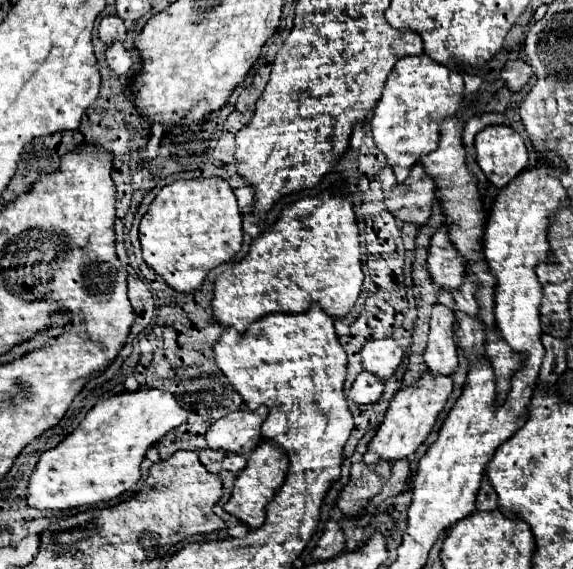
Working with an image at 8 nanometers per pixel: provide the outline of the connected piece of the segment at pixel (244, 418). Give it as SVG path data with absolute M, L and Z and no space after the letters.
M231 412L213 422L211 428L205 432L207 446L245 456L261 442L261 422L263 418L257 412Z

